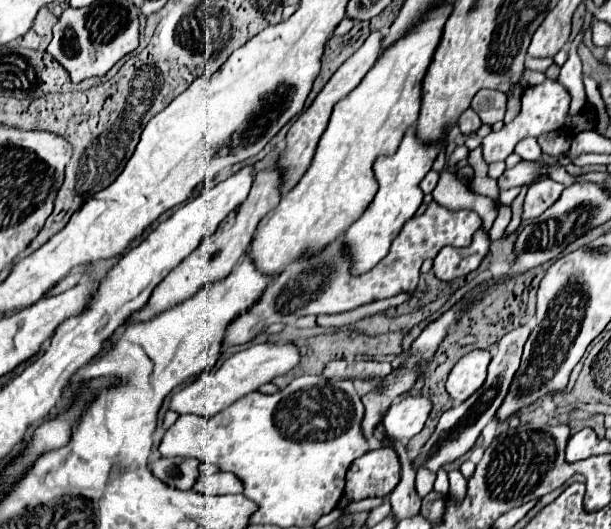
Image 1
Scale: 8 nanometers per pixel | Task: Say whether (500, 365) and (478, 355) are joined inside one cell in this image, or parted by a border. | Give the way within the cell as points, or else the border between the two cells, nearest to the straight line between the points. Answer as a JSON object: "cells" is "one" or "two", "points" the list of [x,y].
{"cells":"two","points":[[455,404],[464,403],[468,397],[471,397],[482,387],[487,379],[487,368],[492,355]]}

